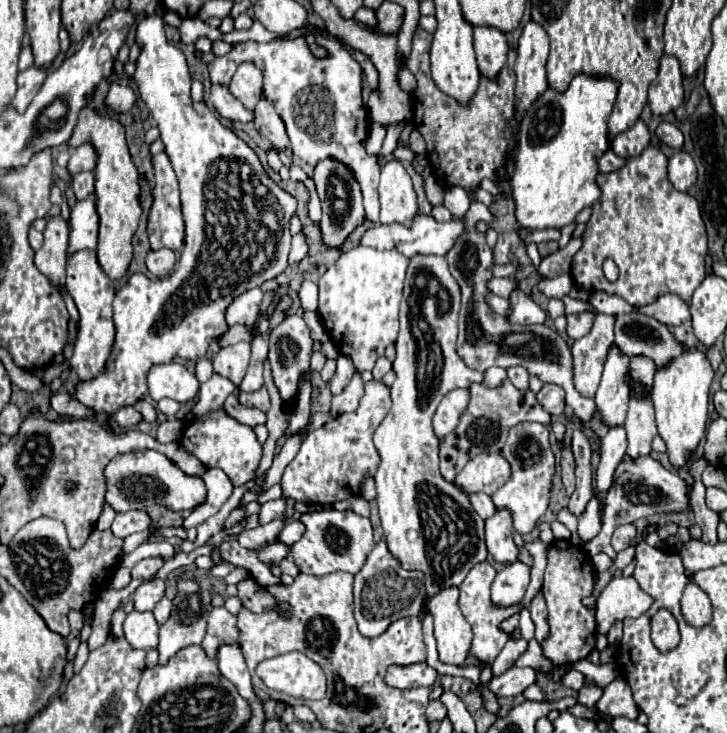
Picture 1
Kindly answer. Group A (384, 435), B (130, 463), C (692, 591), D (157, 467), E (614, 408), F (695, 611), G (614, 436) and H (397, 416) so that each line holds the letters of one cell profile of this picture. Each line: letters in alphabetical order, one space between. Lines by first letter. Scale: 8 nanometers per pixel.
A H
B D
C F
E
G

